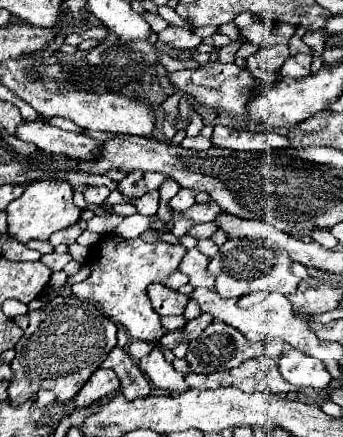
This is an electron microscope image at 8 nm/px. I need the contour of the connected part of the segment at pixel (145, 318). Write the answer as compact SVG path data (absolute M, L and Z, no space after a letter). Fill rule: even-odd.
M119 234L103 236L91 252L91 274L81 284L73 286L73 294L77 298L95 302L103 314L107 314L117 324L125 326L125 330L133 336L133 340L145 340L157 344L165 336L165 328L161 324L161 316L151 310L151 302L147 298L147 286L153 282L161 282L167 288L179 288L187 282L187 276L179 272L179 262L183 260L187 248L181 244L167 244L163 240L145 242L141 236L127 240Z

